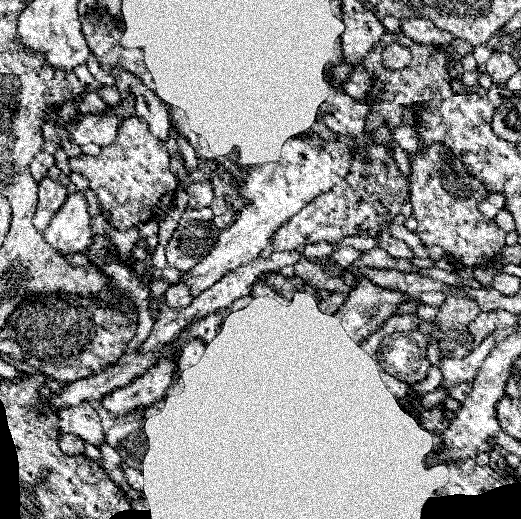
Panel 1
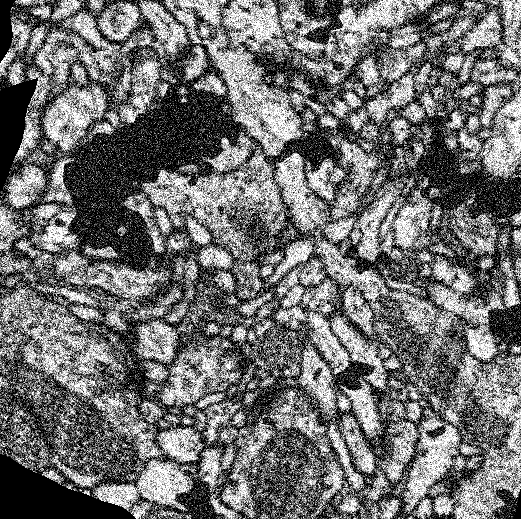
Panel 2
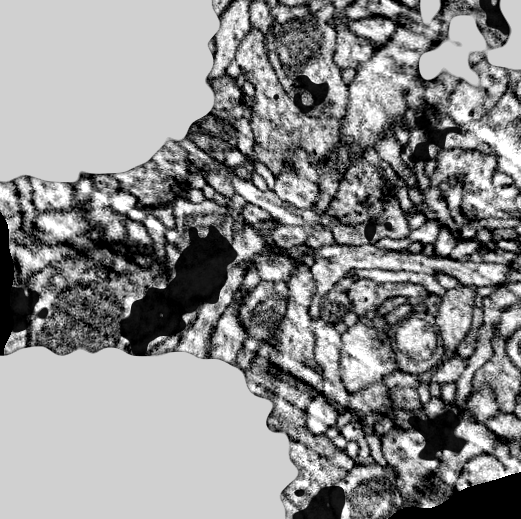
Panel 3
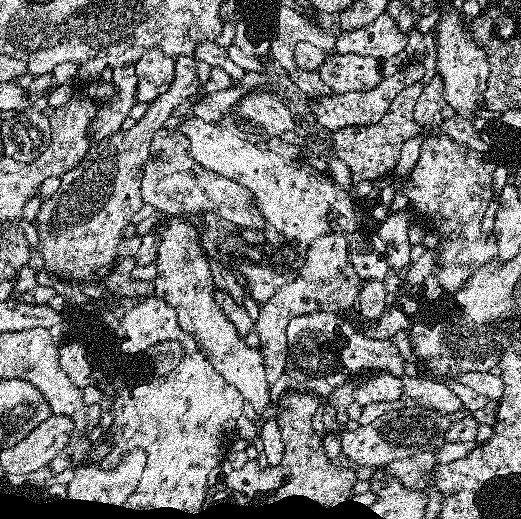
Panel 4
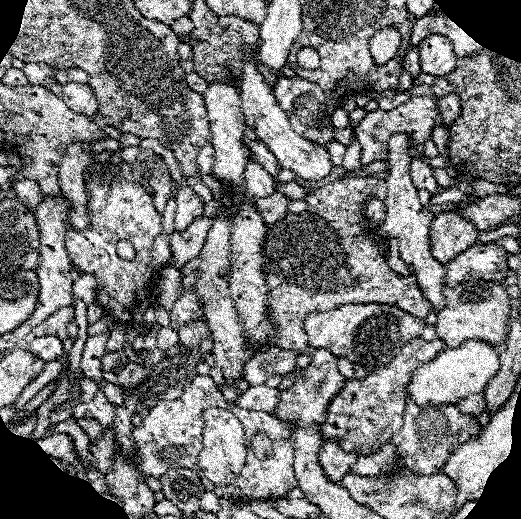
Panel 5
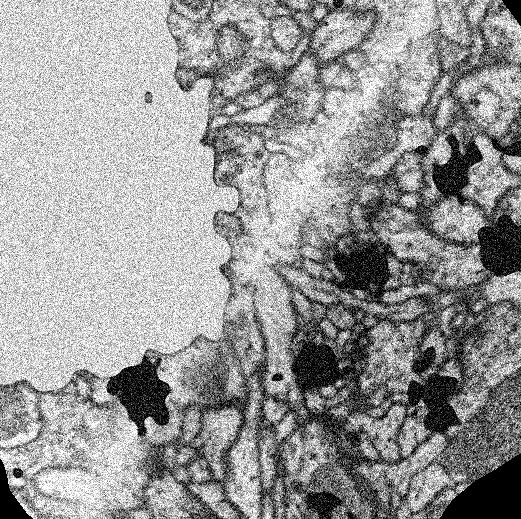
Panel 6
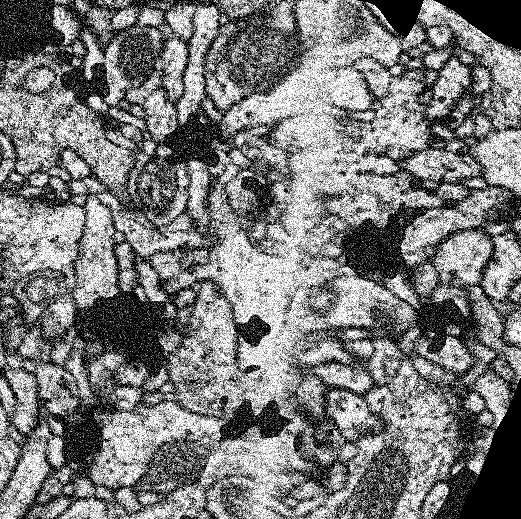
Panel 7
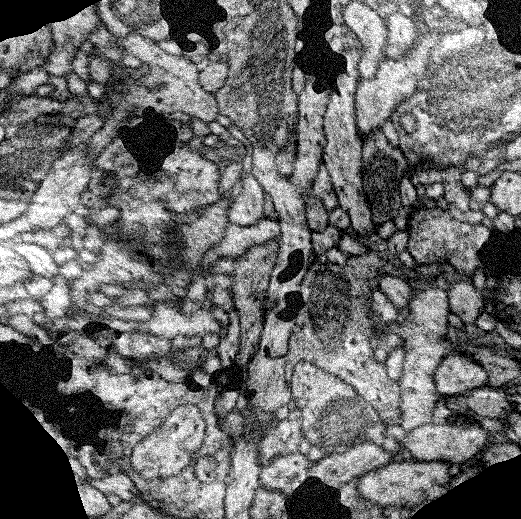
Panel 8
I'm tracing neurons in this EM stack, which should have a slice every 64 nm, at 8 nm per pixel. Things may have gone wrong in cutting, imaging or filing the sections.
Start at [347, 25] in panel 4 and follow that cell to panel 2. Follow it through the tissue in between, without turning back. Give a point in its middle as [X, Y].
[24, 188]

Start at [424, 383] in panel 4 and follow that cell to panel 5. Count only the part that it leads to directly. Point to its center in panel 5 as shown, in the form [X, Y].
[261, 112]

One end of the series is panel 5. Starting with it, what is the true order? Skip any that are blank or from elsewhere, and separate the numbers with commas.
5, 8, 2, 3, 6, 1, 7, 4

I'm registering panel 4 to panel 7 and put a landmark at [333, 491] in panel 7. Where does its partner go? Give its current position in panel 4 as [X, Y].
[62, 60]

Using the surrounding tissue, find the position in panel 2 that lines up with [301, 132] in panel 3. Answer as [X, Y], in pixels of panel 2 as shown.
[247, 190]

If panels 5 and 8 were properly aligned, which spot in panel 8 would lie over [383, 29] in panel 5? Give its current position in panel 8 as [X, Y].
[485, 144]

